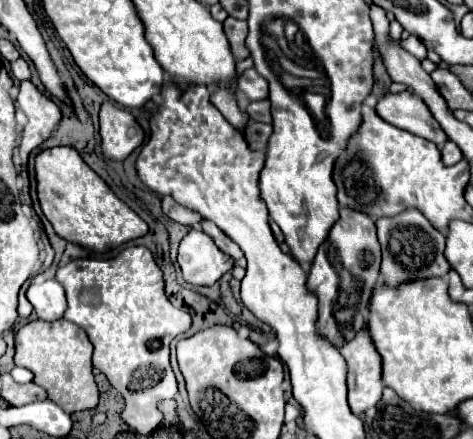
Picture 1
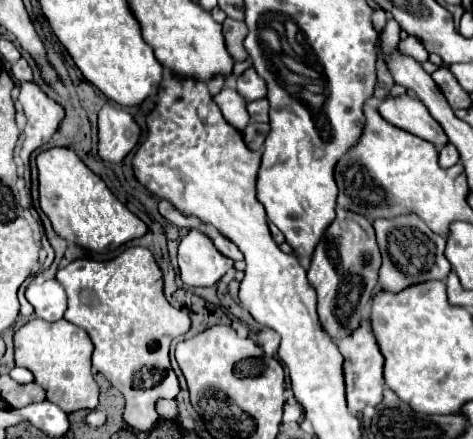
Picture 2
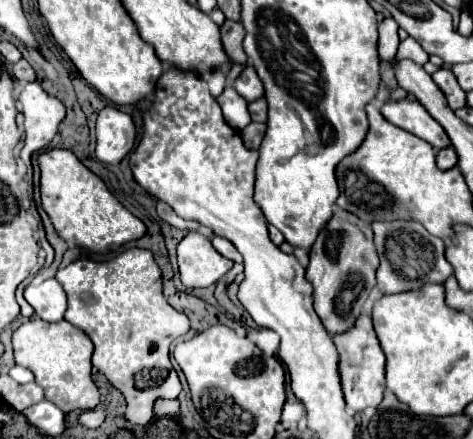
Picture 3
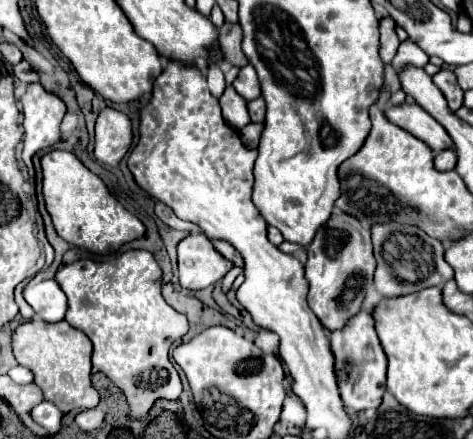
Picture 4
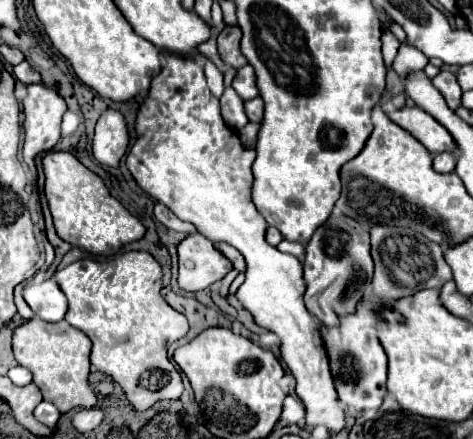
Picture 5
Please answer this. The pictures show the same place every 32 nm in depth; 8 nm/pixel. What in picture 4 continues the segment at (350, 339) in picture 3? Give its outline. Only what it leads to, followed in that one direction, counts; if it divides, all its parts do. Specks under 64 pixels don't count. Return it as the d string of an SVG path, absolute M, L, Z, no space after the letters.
M362 310L358 316L348 320L348 328L342 328L340 332L330 332L330 340L336 356L336 376L340 384L340 394L348 412L378 408L386 392L386 354L382 352L382 346L378 342L372 314Z

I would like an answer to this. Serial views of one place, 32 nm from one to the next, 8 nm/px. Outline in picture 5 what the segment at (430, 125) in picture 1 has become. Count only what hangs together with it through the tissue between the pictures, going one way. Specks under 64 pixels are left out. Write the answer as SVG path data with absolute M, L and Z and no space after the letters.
M404 106L388 114L392 122L400 128L408 130L416 140L420 140L432 154L438 152L456 152L456 142L452 140L450 132L436 122L428 112L418 106Z

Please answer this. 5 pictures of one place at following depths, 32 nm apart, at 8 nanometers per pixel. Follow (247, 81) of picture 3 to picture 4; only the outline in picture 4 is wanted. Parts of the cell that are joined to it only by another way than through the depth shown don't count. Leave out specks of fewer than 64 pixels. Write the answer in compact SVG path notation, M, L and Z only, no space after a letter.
M250 64L240 70L238 78L234 80L234 88L236 88L236 92L238 92L244 100L248 100L248 102L254 100L254 98L258 98L258 96L262 94L260 82L258 82L258 76L256 76L256 70L254 70Z

